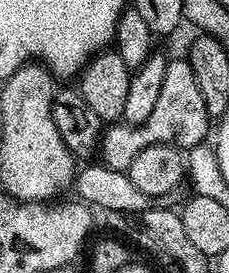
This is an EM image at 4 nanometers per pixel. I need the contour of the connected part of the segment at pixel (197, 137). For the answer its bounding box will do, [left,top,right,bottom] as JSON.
[100,57,212,171]

